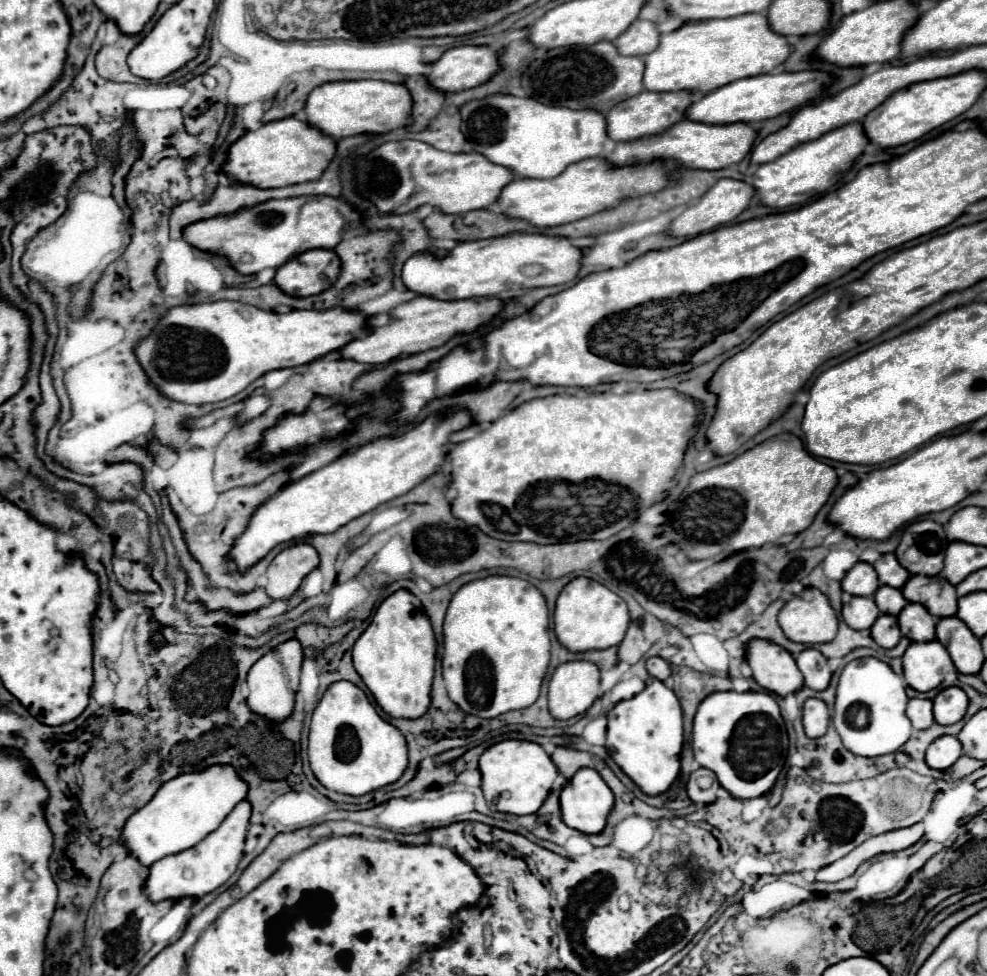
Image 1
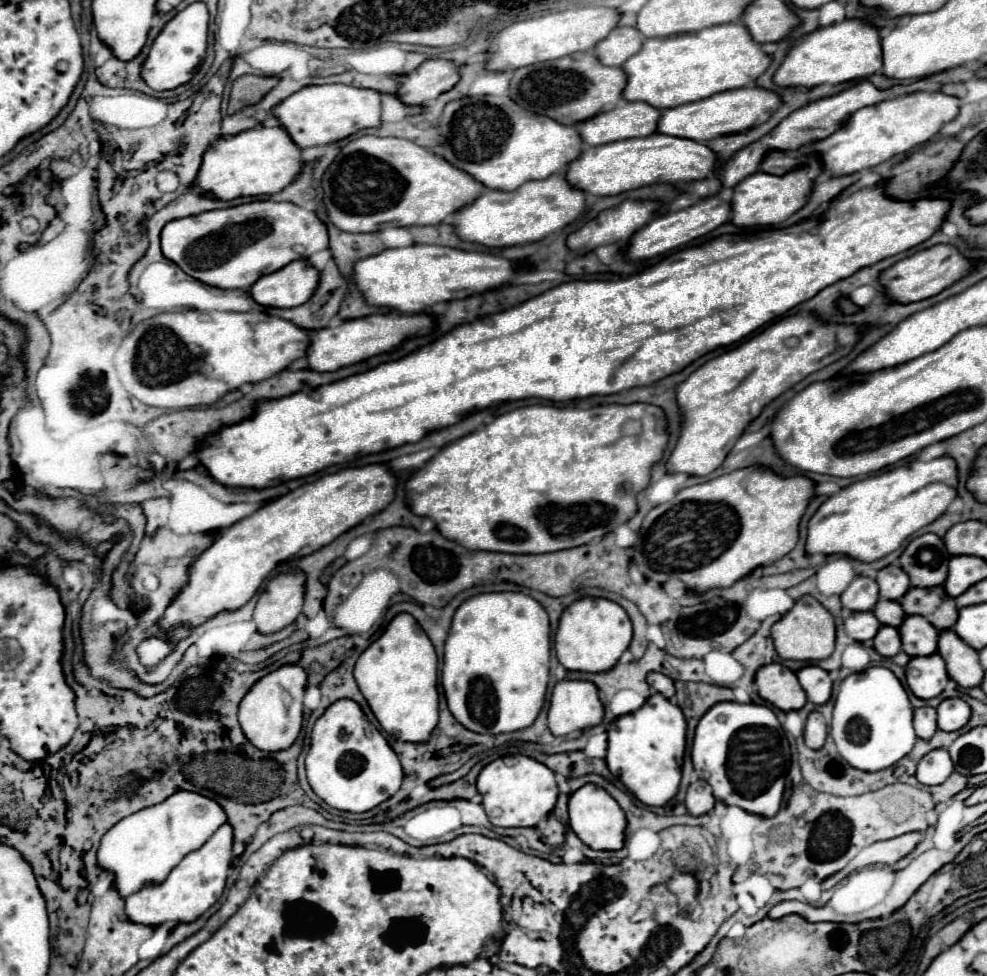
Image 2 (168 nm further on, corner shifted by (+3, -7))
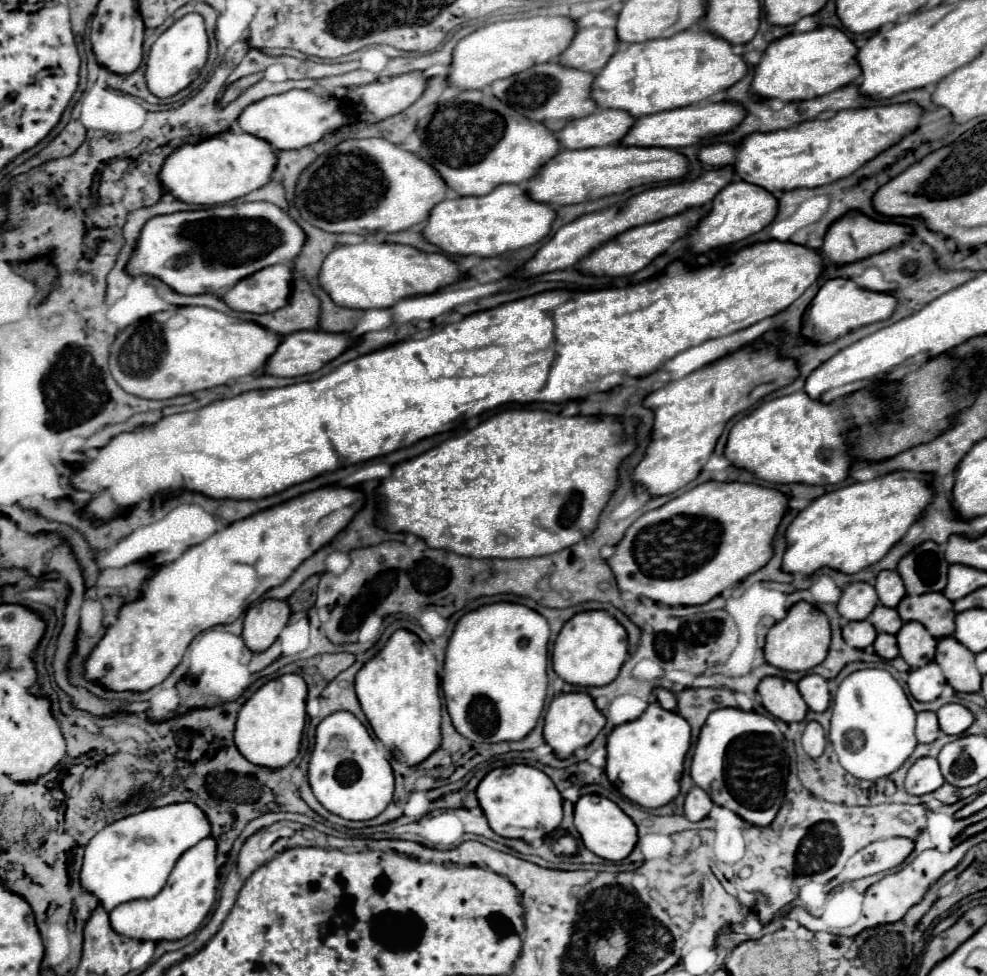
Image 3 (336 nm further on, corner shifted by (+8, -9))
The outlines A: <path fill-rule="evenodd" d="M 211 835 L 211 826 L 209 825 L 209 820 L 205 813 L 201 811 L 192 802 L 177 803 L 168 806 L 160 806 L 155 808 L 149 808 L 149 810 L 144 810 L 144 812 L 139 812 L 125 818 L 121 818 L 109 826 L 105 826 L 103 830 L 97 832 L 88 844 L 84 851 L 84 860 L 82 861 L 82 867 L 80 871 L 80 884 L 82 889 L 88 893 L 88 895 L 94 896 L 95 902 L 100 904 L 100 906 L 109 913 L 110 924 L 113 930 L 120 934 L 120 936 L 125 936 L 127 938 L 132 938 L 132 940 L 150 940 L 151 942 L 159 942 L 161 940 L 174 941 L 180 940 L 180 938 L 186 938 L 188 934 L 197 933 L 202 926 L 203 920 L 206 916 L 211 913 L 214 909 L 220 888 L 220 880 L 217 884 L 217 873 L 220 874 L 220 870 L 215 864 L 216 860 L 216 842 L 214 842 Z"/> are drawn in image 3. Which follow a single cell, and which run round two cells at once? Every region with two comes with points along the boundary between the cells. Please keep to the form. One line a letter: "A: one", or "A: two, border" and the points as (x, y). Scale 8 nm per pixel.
A: two, border (209, 837), (189, 847), (176, 860), (163, 887), (154, 896), (125, 901), (110, 913)

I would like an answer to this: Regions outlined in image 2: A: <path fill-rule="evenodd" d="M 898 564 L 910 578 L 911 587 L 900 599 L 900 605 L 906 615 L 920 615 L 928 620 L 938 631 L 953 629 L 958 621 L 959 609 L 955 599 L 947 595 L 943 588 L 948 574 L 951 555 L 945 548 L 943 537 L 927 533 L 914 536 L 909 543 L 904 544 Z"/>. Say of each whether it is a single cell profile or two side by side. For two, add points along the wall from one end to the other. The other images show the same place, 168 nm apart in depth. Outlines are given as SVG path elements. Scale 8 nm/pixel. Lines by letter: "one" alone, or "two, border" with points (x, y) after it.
A: two, border (942, 586), (926, 587), (911, 587)

